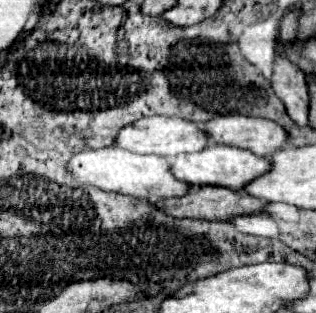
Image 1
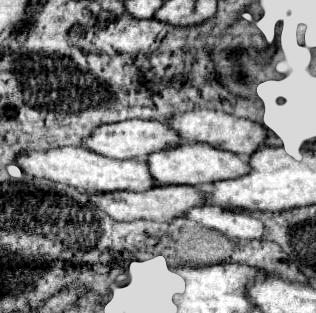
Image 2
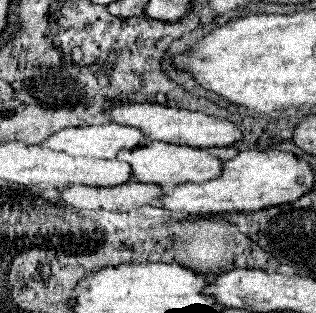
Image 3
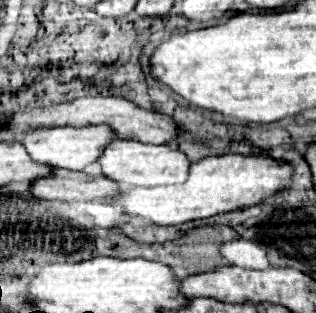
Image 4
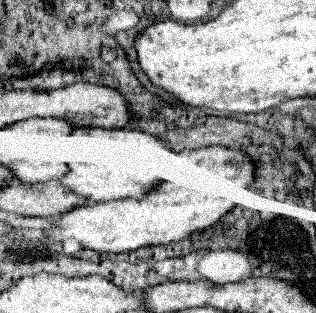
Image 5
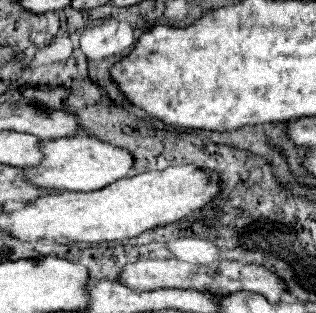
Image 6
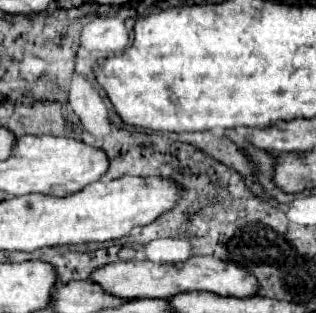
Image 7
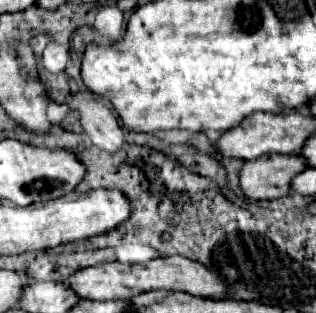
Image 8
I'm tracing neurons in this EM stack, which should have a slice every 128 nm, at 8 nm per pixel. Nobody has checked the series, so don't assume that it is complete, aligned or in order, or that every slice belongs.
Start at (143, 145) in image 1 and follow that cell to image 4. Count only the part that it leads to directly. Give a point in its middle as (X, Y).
(74, 148)

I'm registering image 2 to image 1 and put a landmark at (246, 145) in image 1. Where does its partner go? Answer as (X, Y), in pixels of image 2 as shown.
(246, 145)

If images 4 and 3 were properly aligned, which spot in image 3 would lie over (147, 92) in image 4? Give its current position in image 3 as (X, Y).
(147, 92)

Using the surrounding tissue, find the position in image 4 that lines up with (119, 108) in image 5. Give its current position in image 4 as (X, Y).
(116, 122)

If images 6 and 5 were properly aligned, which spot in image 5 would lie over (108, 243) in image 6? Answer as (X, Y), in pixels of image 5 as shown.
(105, 260)

